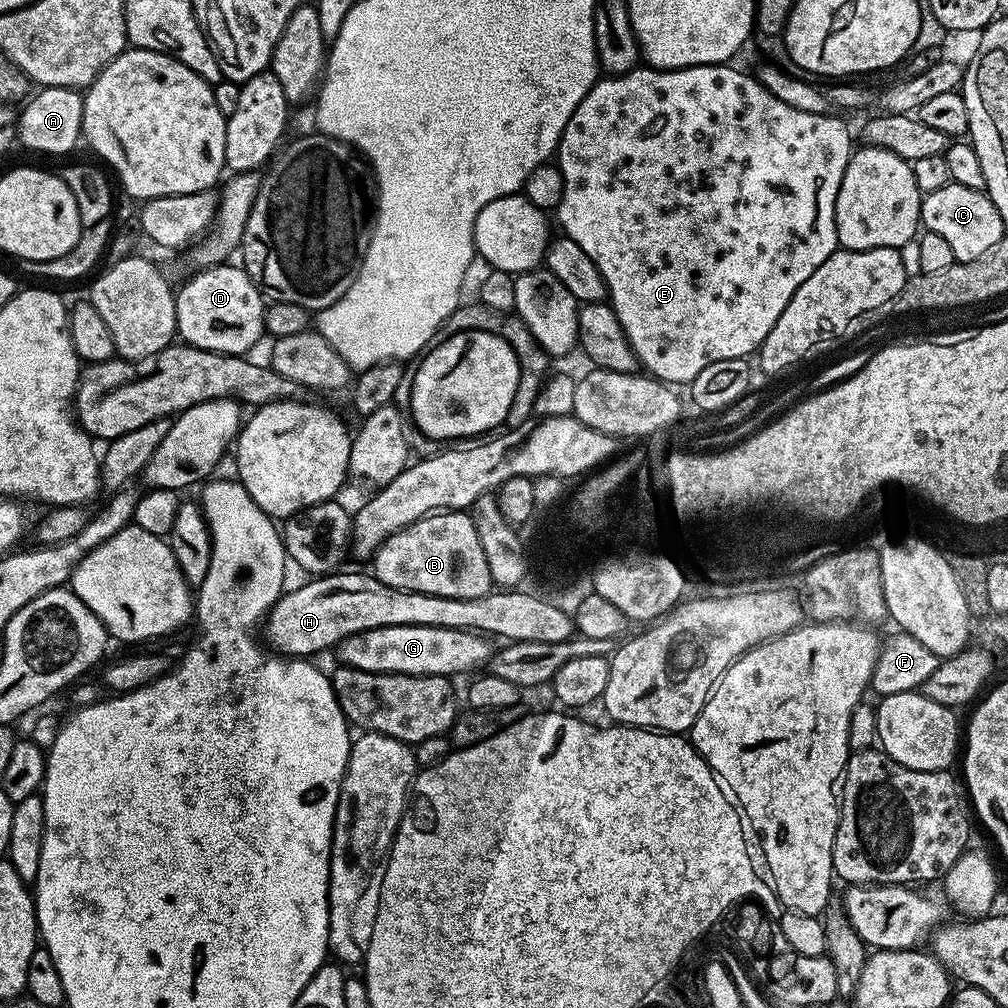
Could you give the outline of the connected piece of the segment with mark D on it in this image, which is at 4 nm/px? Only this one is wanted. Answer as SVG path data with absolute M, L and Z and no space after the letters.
M225 262L205 267L175 293L176 330L179 339L202 350L225 352L231 356L251 353L264 331L265 297L260 285L248 277L243 267Z

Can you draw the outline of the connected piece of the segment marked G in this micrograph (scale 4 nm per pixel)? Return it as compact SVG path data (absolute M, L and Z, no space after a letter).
M386 626L358 632L340 641L338 653L345 665L371 672L393 672L407 676L446 676L483 669L492 658L494 644L487 635L434 626Z

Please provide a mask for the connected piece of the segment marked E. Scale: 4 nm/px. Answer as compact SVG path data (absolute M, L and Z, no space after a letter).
M699 64L693 68L669 68L665 70L651 66L637 66L631 72L621 76L597 79L596 85L586 94L586 98L582 98L582 102L578 102L578 110L574 110L570 122L566 122L566 130L562 134L558 149L558 167L564 179L562 202L558 209L560 224L564 227L561 228L563 235L578 242L578 246L582 246L582 250L588 255L590 262L594 262L594 266L598 266L604 284L608 288L607 299L610 301L614 314L634 350L639 367L647 375L669 386L691 385L692 380L698 378L698 374L702 374L702 370L706 370L706 366L710 366L710 362L743 360L751 357L751 352L753 355L759 349L766 334L770 334L770 330L774 330L774 322L778 322L782 310L786 310L786 302L790 302L790 298L794 298L794 290L798 290L798 286L802 286L802 282L806 282L806 278L810 278L810 274L814 274L814 270L818 270L818 266L822 266L822 262L826 262L826 258L830 258L830 254L837 251L838 248L836 199L838 198L838 190L842 186L842 174L846 174L848 159L852 157L854 151L854 143L852 144L852 136L848 133L847 126L839 120L836 114L806 114L806 110L794 110L794 106L786 106L786 102L774 98L774 94L770 94L770 90L766 90L766 86L762 86L755 75L748 73L747 76L746 73L739 72L738 69L732 67L728 64Z

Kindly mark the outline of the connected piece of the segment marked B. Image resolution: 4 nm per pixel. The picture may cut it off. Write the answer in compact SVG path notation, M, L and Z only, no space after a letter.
M442 510L395 532L376 553L372 568L384 585L440 597L476 598L486 595L493 581L473 520L464 510Z

